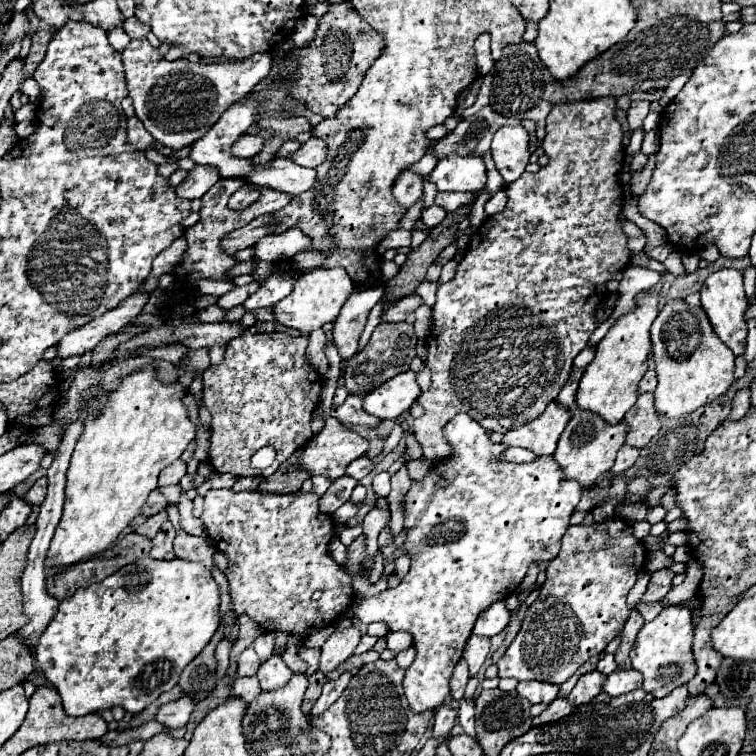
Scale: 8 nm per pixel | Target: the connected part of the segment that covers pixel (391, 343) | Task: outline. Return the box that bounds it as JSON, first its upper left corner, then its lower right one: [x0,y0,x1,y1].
[344,322,416,396]

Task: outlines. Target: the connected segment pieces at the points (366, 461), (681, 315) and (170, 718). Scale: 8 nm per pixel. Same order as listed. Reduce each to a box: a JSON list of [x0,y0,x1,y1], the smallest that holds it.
[[346,456,374,480],[652,300,734,418],[156,696,194,728]]

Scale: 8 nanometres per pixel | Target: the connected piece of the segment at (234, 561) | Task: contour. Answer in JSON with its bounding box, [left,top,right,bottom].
[202,490,354,640]

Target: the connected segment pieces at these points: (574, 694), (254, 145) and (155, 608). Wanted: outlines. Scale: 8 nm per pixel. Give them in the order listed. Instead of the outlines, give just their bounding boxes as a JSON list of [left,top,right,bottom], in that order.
[[568,670,606,706],[232,136,264,158],[36,558,220,716]]

